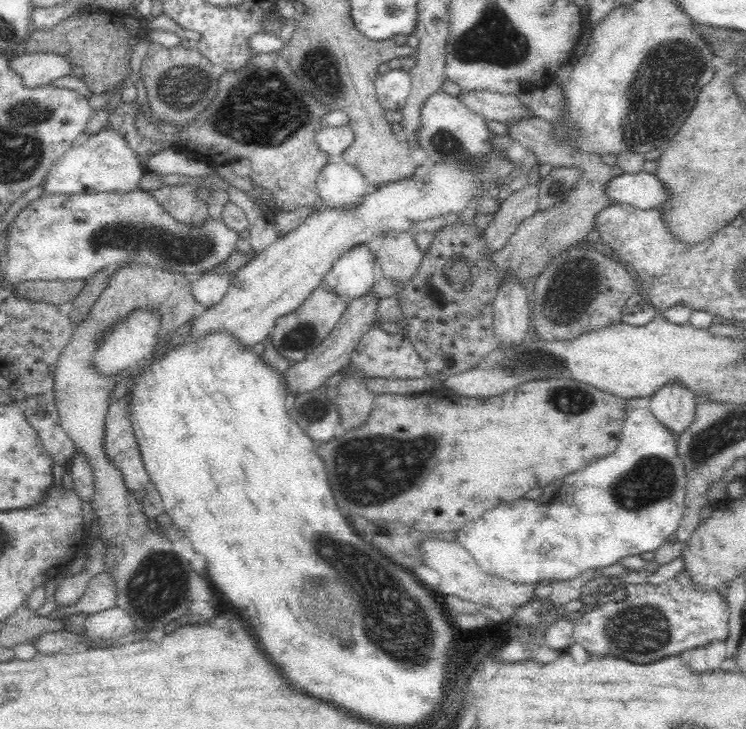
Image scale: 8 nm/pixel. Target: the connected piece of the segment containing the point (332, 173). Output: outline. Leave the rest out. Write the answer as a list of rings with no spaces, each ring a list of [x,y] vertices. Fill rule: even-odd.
[[[340,159],[325,164],[317,176],[316,184],[326,208],[338,209],[357,207],[371,188],[355,166]]]

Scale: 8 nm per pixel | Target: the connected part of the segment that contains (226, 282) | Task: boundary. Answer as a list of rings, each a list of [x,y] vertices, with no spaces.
[[[204,271],[191,281],[192,297],[205,309],[218,304],[226,296],[233,275],[228,271]]]

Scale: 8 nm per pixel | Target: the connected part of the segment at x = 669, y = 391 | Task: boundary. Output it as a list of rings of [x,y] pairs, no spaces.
[[[672,382],[670,386],[660,387],[646,405],[653,416],[674,433],[674,437],[680,436],[683,430],[694,421],[696,398],[683,384]]]

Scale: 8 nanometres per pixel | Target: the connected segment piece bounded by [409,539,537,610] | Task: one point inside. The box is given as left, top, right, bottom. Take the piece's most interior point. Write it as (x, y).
(448, 568)

